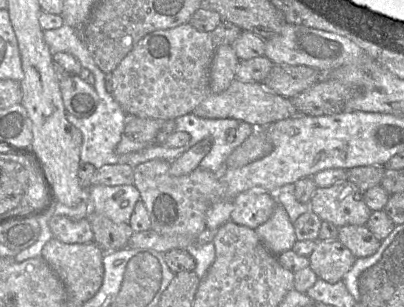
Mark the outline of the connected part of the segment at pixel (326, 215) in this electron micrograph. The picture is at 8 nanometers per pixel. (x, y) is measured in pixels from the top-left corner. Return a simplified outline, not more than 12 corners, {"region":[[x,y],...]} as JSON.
{"region":[[348,180],[317,187],[308,205],[338,228],[365,225],[372,212]]}

